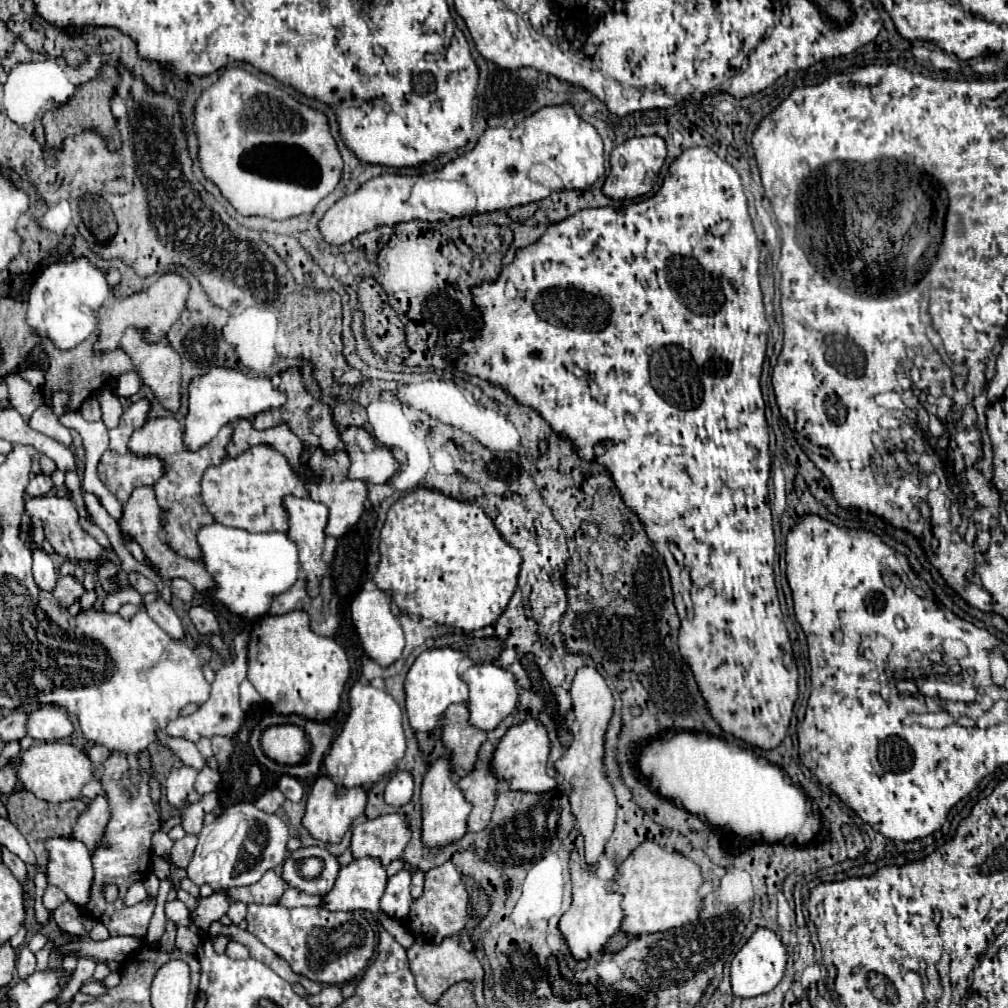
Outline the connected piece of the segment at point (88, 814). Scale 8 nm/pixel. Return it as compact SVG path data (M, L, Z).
M94 797L88 803L88 811L84 811L84 815L76 819L72 835L92 851L94 847L100 845L100 837L106 829L108 819L110 819L110 809L106 797Z

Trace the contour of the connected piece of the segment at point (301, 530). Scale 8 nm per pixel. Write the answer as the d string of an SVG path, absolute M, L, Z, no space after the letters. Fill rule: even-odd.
M284 497L284 509L288 513L288 539L292 539L300 547L300 567L306 575L308 583L308 595L316 597L316 589L320 587L320 579L324 577L328 565L320 559L324 549L324 527L328 523L328 509L322 503L316 503L312 499L298 499L298 497Z

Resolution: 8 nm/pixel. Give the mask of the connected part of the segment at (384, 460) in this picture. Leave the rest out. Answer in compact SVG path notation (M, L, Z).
M346 427L340 433L344 451L350 457L350 479L360 479L366 483L386 483L396 471L398 463L390 449L378 443L362 427Z

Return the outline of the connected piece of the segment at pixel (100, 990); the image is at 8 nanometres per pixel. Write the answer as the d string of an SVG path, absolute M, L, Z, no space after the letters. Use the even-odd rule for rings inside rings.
M88 981L82 985L80 989L82 993L88 993L88 995L94 995L94 997L100 997L106 993L106 985L102 981Z

